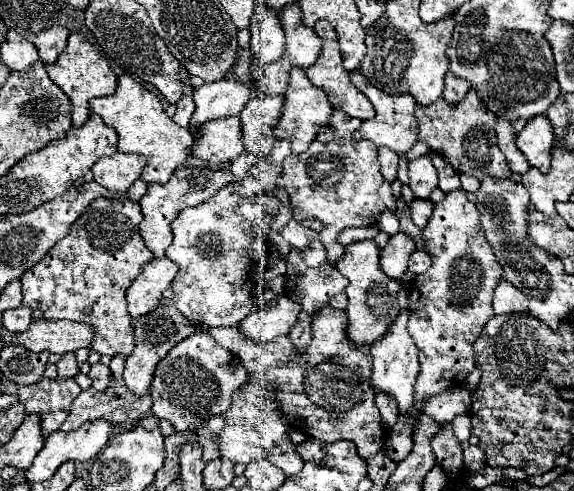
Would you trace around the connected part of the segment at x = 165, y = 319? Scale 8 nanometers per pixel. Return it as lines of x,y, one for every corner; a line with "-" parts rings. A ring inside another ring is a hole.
158,306
156,310
148,312
146,316
138,318
134,324
134,332
136,332
136,348
134,352
126,358
126,368
124,368
124,382
130,386
130,390
136,396
144,396
150,388
156,364
170,352
170,348
174,348
180,340
184,340
186,336
190,336
194,332
194,324
190,324
174,306

